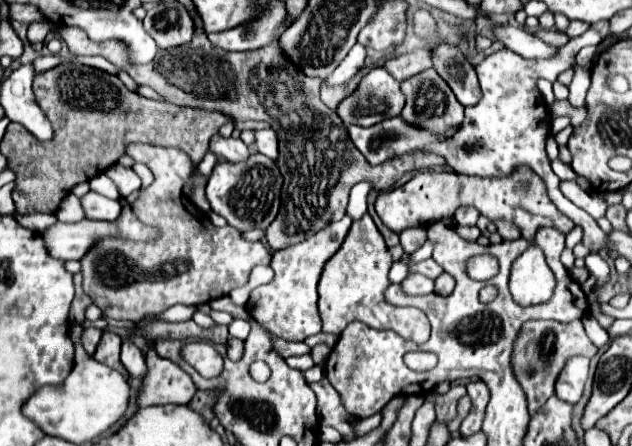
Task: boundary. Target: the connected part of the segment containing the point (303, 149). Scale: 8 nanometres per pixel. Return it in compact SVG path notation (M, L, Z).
M194 20L196 34L190 44L164 50L162 56L148 64L134 66L130 62L130 48L124 42L90 42L88 34L78 26L54 26L52 32L60 36L70 52L76 54L100 54L106 56L120 70L128 72L140 86L150 86L162 94L168 102L178 106L220 110L234 122L240 120L264 120L278 134L280 156L278 168L284 176L282 206L278 218L266 230L266 240L274 250L298 244L304 238L316 234L334 220L346 214L350 188L362 180L370 180L374 188L386 190L394 186L408 170L422 170L430 166L442 166L444 158L434 154L404 154L390 158L378 166L366 162L366 158L352 144L342 120L328 106L320 102L318 90L322 80L310 78L298 70L280 48L280 38L274 38L270 46L248 52L226 52L214 48L202 30L202 22Z

